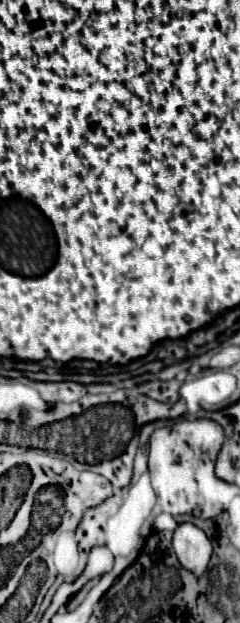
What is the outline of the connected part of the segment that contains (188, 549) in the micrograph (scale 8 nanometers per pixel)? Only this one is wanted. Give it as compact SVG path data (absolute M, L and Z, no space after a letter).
M179 524L173 534L173 550L183 568L191 570L195 576L201 576L209 564L213 546L205 532L195 524Z

